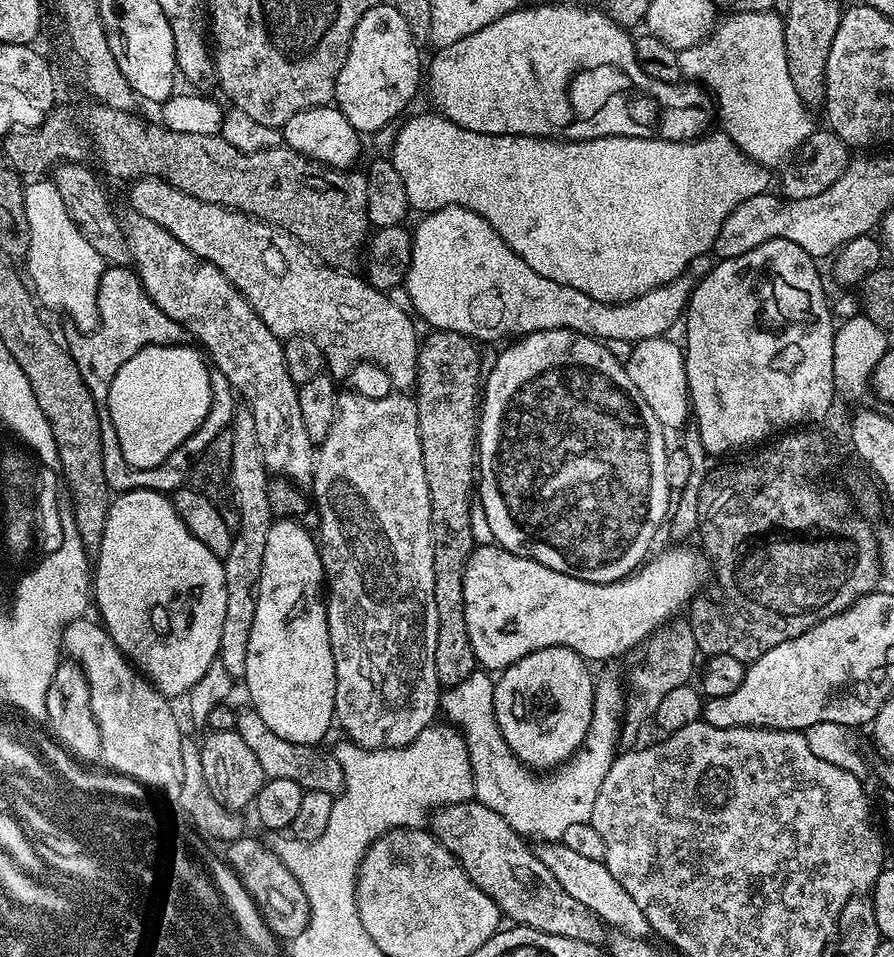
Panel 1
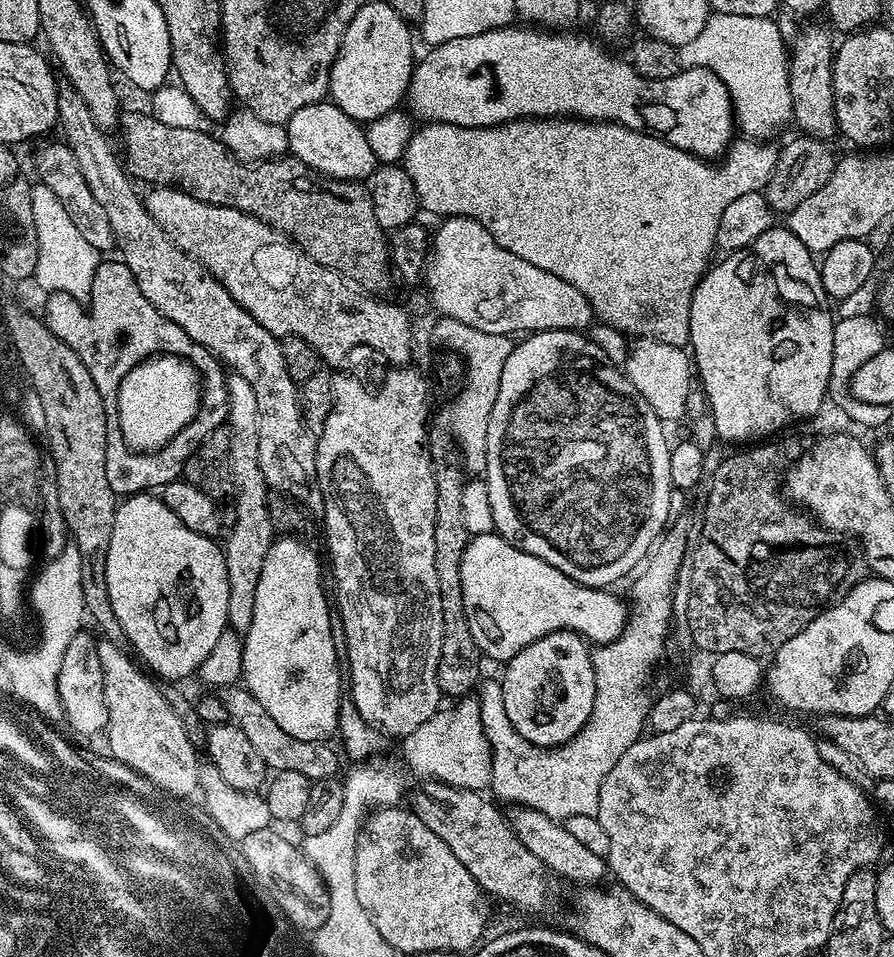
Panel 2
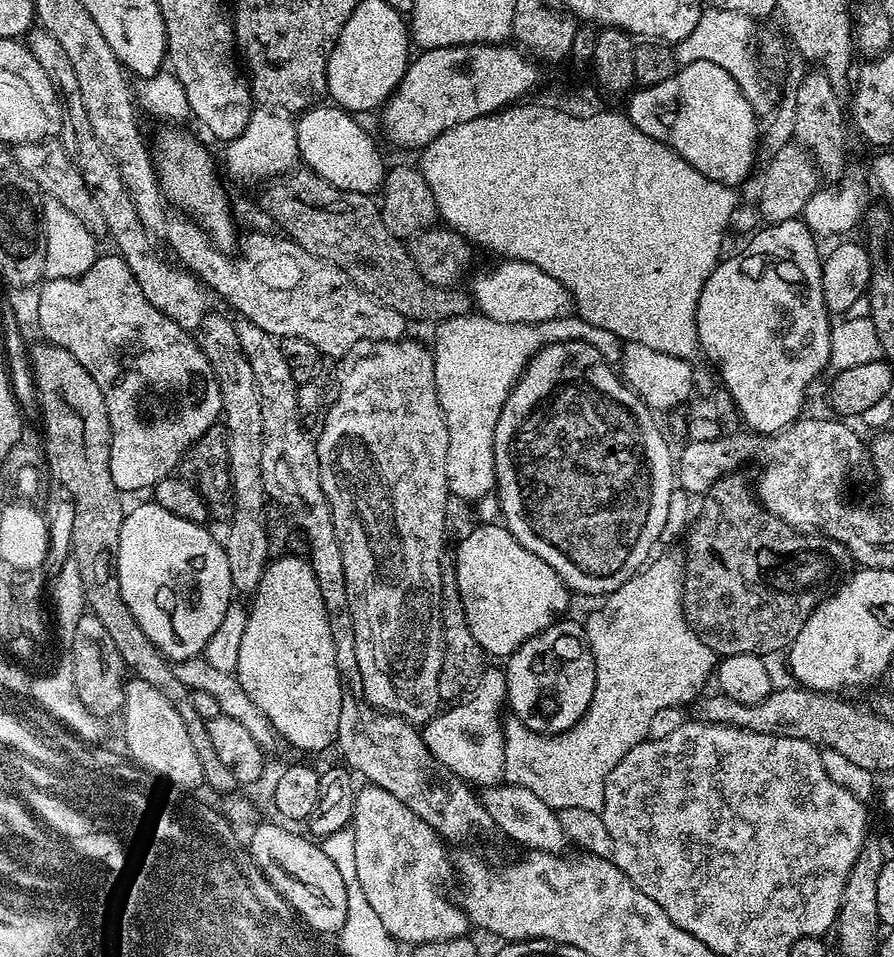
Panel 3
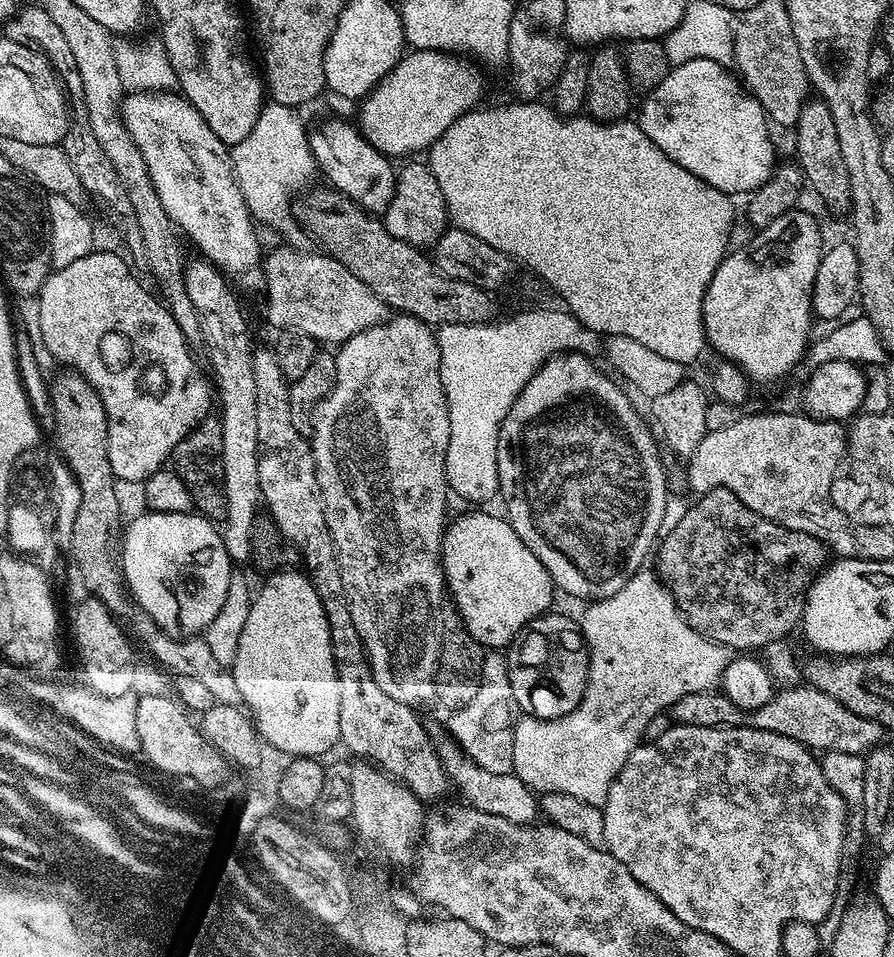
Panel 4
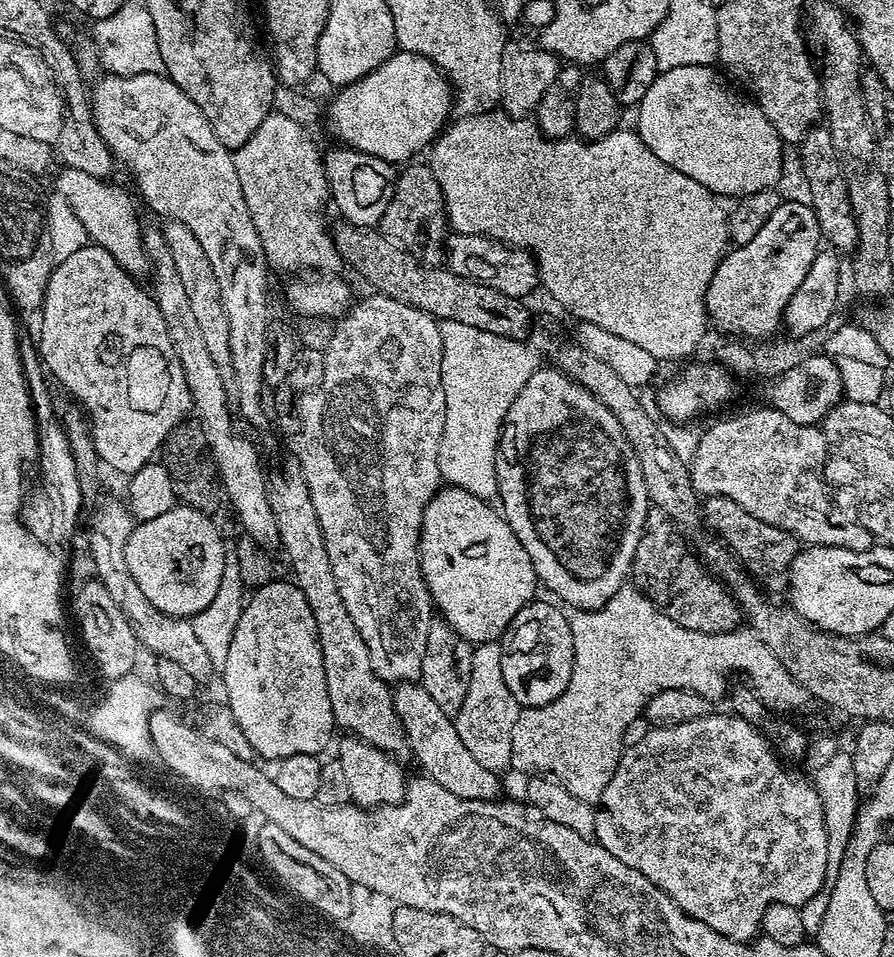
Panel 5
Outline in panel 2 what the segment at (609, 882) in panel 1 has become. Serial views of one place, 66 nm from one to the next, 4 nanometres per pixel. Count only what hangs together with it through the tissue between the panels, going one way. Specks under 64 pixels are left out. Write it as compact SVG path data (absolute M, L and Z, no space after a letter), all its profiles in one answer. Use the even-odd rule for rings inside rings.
M512 806L507 809L506 819L509 826L514 830L514 834L534 854L534 858L541 860L549 873L565 876L568 880L573 880L579 886L592 886L606 876L605 857L594 854L588 847L582 846L570 832L564 828L559 820L551 820L546 814L542 814L533 808L522 808Z

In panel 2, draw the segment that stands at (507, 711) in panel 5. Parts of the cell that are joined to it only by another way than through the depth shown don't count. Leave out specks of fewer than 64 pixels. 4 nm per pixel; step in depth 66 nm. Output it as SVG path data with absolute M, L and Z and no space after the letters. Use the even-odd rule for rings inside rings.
M460 698L453 708L441 707L418 730L403 737L404 756L416 772L452 788L467 788L480 792L492 783L492 748L482 726L480 700Z

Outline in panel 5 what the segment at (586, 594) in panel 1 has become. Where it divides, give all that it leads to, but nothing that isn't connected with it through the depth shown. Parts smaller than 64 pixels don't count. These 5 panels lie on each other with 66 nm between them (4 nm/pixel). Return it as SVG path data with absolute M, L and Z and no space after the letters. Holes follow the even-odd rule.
M444 486L436 493L424 515L422 563L425 569L430 570L435 607L439 615L441 612L448 619L445 620L447 627L476 646L499 641L499 636L504 631L507 633L517 617L537 599L538 589L538 577L531 554L524 548L507 519L497 509L496 513L490 505L487 499L467 492L463 486Z

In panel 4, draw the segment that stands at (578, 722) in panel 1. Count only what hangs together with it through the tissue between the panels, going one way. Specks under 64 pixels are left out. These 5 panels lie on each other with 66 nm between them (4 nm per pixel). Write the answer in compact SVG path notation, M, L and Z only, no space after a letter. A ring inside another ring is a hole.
M556 610L539 616L511 645L507 658L510 686L521 713L553 720L570 714L582 702L588 681L588 646L575 619L559 616Z

